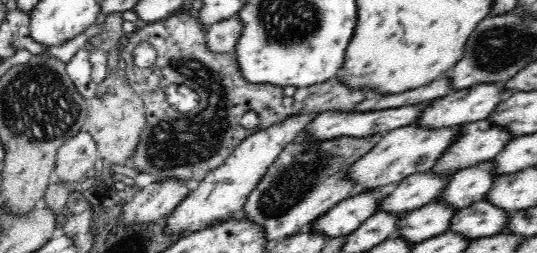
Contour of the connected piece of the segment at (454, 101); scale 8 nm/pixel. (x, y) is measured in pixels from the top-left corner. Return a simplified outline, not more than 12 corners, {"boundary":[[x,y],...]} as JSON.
{"boundary":[[484,82],[436,101],[418,123],[446,127],[486,119],[506,93]]}

